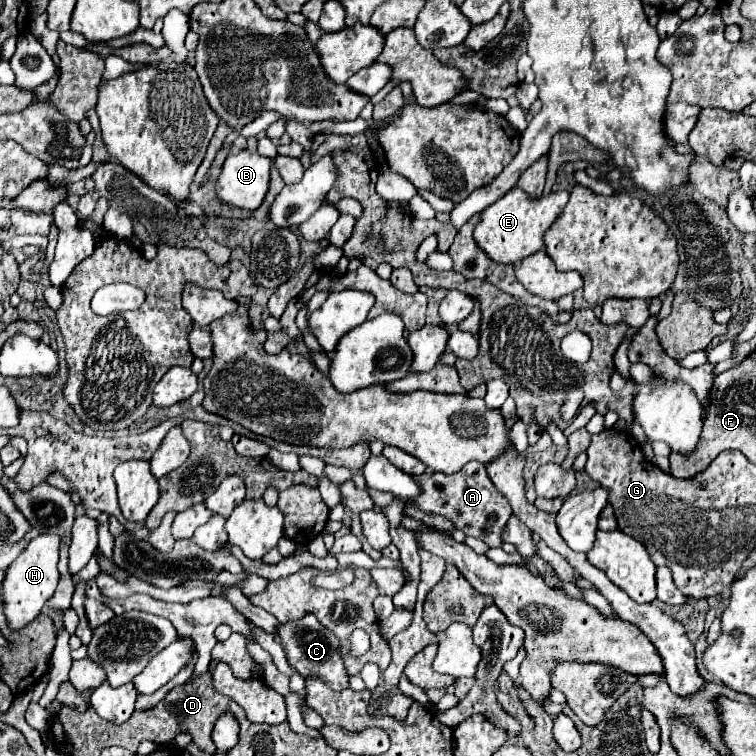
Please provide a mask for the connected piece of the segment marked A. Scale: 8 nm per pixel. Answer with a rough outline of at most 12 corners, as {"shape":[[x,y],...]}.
{"shape":[[480,461],[434,473],[414,501],[456,529],[502,545],[512,509]]}

